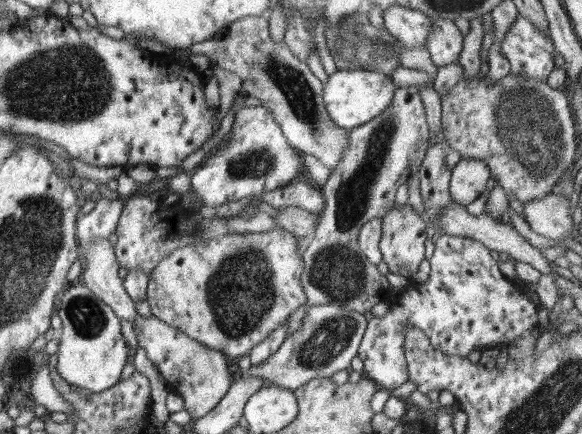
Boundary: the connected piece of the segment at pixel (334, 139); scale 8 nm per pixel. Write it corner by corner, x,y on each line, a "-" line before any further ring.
245,16
236,19
223,28
209,40
193,44
189,48
189,54
207,55
213,65
222,67
237,74
242,79
243,92
251,97
259,98
279,122
283,135
287,138
291,147
307,155
313,155
330,170
335,169
342,160
342,153
348,148
350,130
339,127
329,115
324,100
324,85
317,78
309,66
289,51
288,45
278,43
270,34
270,22
267,16

